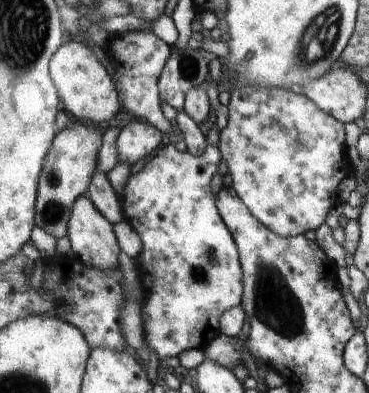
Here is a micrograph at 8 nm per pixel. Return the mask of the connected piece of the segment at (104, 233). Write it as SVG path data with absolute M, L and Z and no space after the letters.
M82 196L73 203L71 207L71 216L68 222L68 235L71 247L73 248L73 255L77 256L80 261L89 267L97 267L99 271L113 271L117 269L119 255L121 254L121 247L117 243L113 225L93 205L93 201L89 197Z

